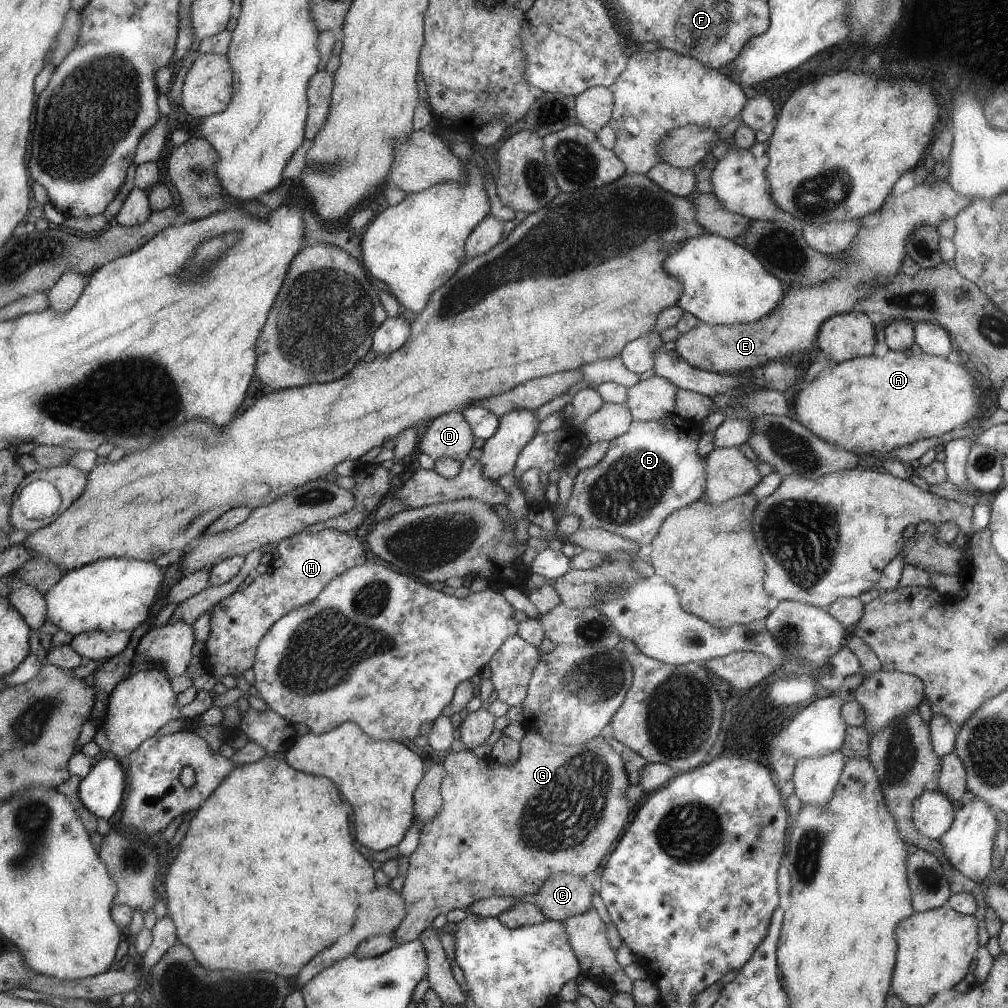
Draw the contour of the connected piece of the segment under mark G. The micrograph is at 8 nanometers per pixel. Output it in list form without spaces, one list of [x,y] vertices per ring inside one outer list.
[[[525,730],[519,744],[519,758],[511,764],[505,766],[497,764],[489,757],[478,758],[471,749],[463,748],[459,752],[449,750],[446,754],[439,756],[443,764],[443,778],[440,784],[440,796],[442,798],[439,812],[429,822],[425,822],[420,827],[419,838],[415,850],[408,856],[408,868],[404,876],[404,883],[400,890],[403,898],[403,908],[405,908],[405,918],[401,920],[399,926],[393,933],[393,940],[397,945],[405,944],[417,939],[420,932],[431,926],[431,922],[438,914],[446,914],[453,909],[465,909],[476,900],[487,897],[503,898],[524,898],[536,894],[541,888],[544,880],[550,875],[557,873],[573,874],[578,877],[591,877],[593,870],[599,866],[599,862],[605,858],[609,852],[609,846],[617,836],[621,834],[625,820],[629,816],[627,808],[627,798],[625,798],[625,788],[629,785],[627,769],[624,767],[623,757],[606,741],[601,735],[595,739],[588,740],[587,743],[577,744],[577,746],[565,746],[546,741],[536,730]]]

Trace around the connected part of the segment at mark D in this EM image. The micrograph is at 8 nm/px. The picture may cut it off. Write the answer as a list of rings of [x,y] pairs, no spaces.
[[[448,412],[447,414],[437,416],[431,423],[426,423],[426,428],[418,437],[417,448],[419,448],[419,452],[427,454],[434,461],[445,457],[461,462],[467,457],[469,450],[473,448],[474,438],[476,436],[462,413]]]

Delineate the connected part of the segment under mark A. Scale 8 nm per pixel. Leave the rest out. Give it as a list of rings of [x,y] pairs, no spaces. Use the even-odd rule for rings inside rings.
[[[887,349],[881,358],[861,356],[831,365],[828,374],[818,375],[811,381],[801,380],[794,394],[790,415],[800,421],[809,432],[835,448],[851,451],[855,448],[873,455],[891,450],[902,451],[921,439],[935,438],[955,427],[965,426],[979,410],[980,400],[975,393],[972,373],[963,365],[951,363],[942,356],[927,353],[919,356],[904,356],[903,353]]]

